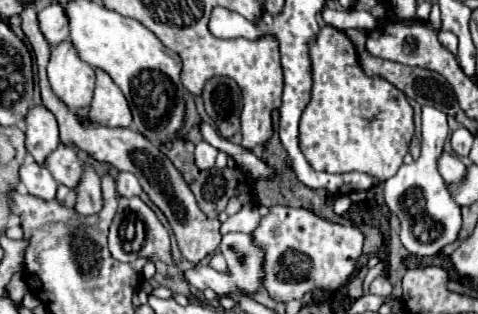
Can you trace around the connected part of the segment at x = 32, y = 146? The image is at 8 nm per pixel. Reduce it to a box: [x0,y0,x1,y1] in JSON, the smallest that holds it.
[26,106,60,166]

